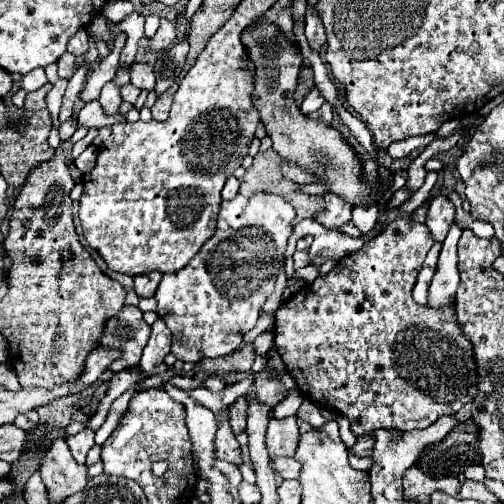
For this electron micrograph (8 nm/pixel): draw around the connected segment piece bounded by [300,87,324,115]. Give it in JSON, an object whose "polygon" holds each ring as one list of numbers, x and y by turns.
{"polygon":[[314,87,308,95,306,95,306,99,304,99,304,103,302,103,302,111,308,115,308,113,312,113,312,111,318,111,320,107,322,107,322,103,324,103,324,97,322,97,322,93]]}

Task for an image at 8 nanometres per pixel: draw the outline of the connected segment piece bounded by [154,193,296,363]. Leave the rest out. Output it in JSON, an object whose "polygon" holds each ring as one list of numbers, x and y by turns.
{"polygon":[[254,193,250,197,236,195,234,199,224,201,220,205,214,237,198,251,198,255,182,271,166,273,154,295,158,303,158,317,164,319,164,323,170,327,174,335,172,353,176,359,182,359,184,363,196,363,204,357,214,359,230,355,234,349,240,347,242,337,256,325,266,297,274,291,278,271,286,263,286,247,294,231,294,215,296,213,290,203,270,193]]}

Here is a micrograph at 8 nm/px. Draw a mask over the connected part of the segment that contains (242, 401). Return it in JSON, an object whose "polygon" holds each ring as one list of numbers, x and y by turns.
{"polygon":[[238,397,232,405,230,405,230,427,236,433,240,433,246,427,246,397]]}

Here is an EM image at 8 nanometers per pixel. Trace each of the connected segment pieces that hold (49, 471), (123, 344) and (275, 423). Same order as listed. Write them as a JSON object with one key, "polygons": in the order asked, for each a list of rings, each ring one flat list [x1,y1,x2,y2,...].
{"polygons":[[[56,439,40,463,42,481,50,493,50,499,66,499,86,489,88,467,76,463,64,439]],[[124,305,114,319,106,321,100,345,114,347,122,353,116,363,110,365,110,371,118,371,122,367,136,367,150,337,150,327,142,317,142,311,134,305]],[[270,417,266,431,266,449,272,459,280,455,294,455,298,439,300,433,296,425,296,417,284,417,284,419]]]}

